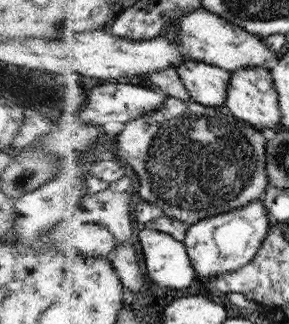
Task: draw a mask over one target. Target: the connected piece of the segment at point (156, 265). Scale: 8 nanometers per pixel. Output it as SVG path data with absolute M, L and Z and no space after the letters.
M144 229L141 245L148 269L147 277L160 287L186 291L199 278L188 246L169 233Z

